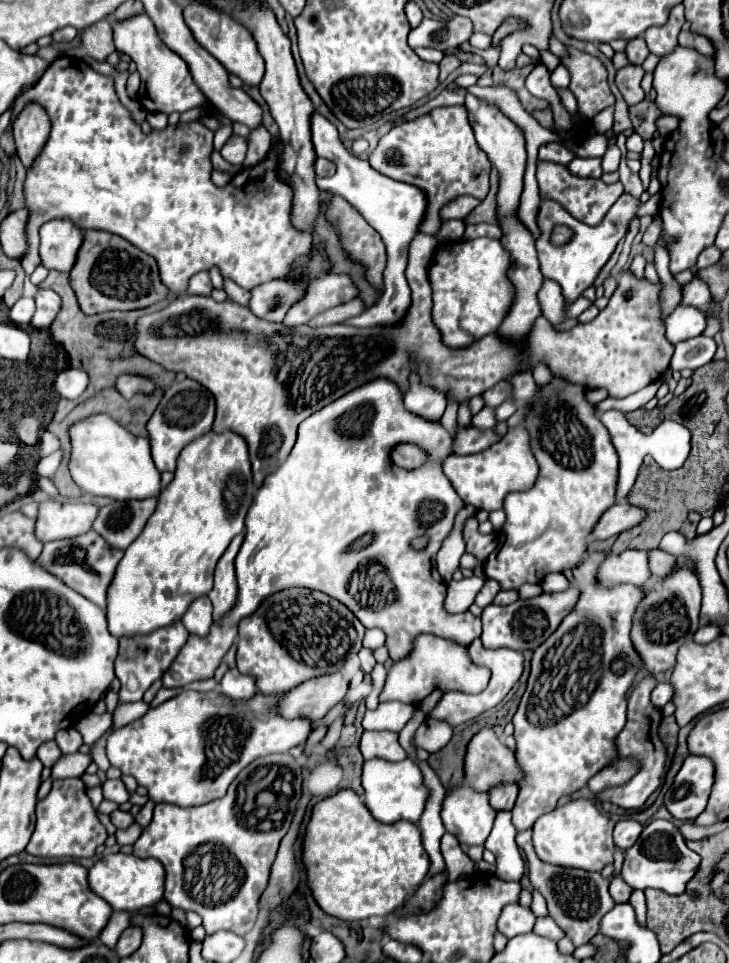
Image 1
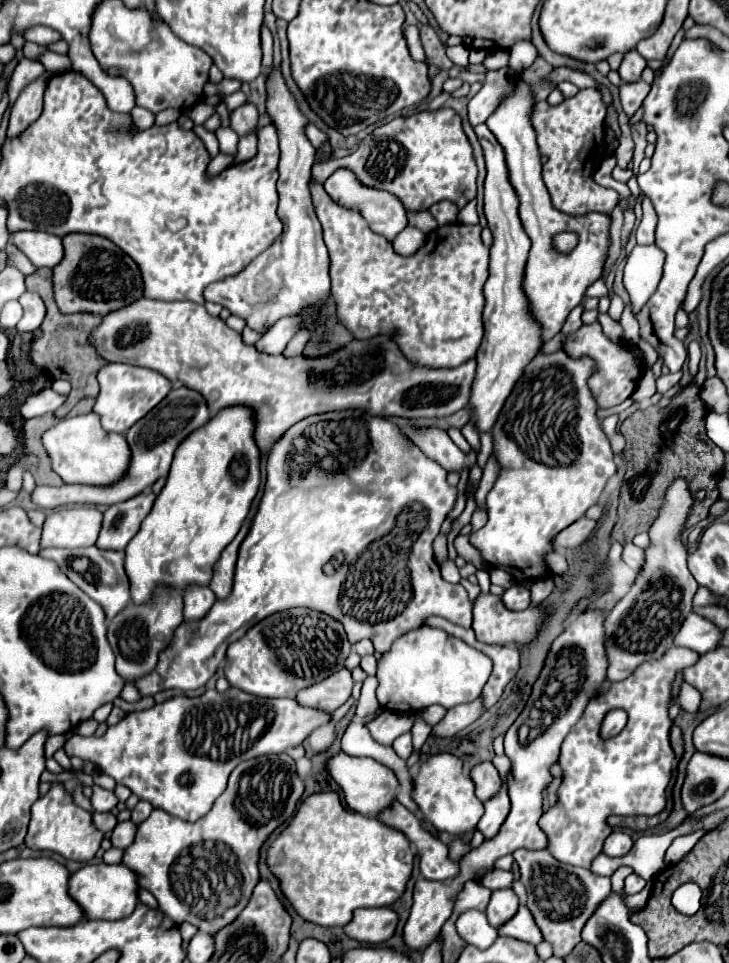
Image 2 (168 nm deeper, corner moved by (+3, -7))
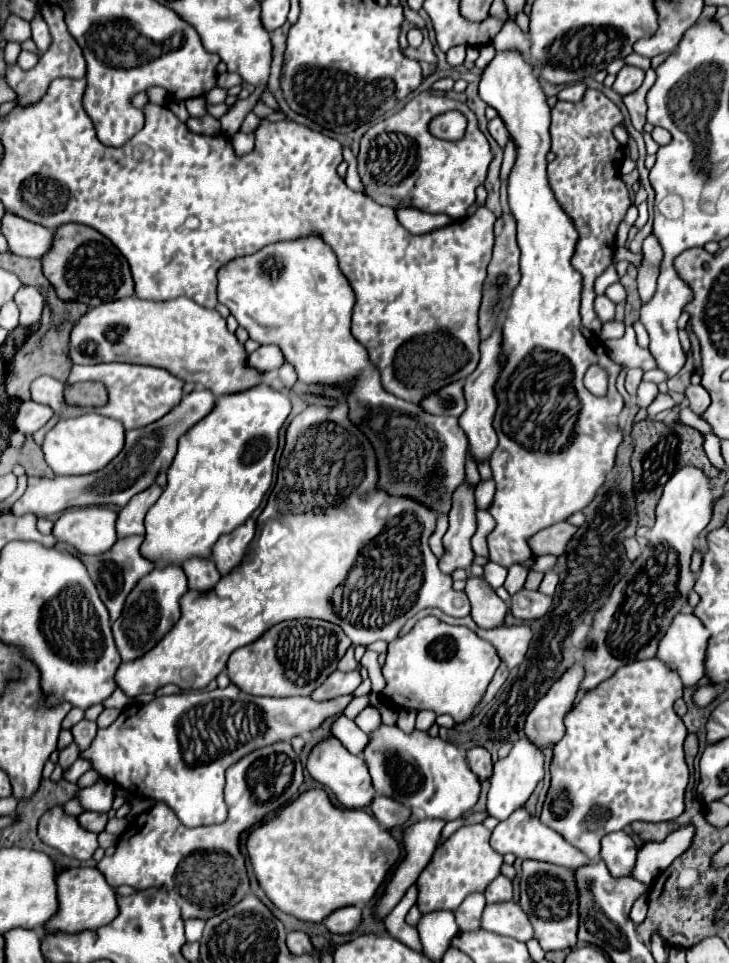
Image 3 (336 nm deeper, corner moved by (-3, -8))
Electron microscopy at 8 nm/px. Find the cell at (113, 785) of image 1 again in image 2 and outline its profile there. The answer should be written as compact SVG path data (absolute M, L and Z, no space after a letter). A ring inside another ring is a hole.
M94 785L92 791L94 791L94 793L92 793L92 797L90 797L90 803L92 803L94 811L112 811L112 809L116 807L118 799L114 797L112 791L106 791L106 789L98 787L98 785Z

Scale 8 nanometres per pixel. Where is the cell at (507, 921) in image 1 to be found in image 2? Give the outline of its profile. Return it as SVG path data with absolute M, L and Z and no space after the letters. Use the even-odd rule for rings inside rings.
M512 889L492 891L492 899L490 899L488 907L486 907L486 915L488 915L488 921L490 921L492 927L500 927L516 911L518 911L518 897L516 897L516 893Z

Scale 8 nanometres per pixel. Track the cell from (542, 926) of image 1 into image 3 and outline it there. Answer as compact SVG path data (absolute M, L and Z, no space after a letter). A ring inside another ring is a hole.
M518 902L488 904L482 916L482 928L494 934L512 936L520 942L528 942L530 938L534 938L534 928Z

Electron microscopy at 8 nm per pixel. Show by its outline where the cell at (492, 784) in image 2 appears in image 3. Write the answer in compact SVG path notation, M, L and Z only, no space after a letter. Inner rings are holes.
M472 748L468 750L468 764L470 764L470 770L480 778L480 780L488 780L492 776L492 758L490 758L490 752L484 750L484 748Z

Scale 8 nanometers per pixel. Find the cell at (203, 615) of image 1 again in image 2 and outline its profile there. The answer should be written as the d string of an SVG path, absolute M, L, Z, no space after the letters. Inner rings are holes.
M188 587L188 591L184 591L184 619L202 619L214 601L216 595L210 587Z

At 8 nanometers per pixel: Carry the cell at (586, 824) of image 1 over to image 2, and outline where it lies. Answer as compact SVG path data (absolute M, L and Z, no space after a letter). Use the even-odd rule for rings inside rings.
M670 647L660 659L646 661L628 679L622 679L618 683L612 683L612 687L606 693L596 695L590 699L580 723L572 727L572 731L566 735L562 747L560 747L560 759L558 765L562 767L562 783L558 787L558 803L552 805L544 815L540 817L540 829L548 835L548 851L560 859L562 863L576 865L576 867L590 867L592 859L602 851L604 839L612 833L608 825L610 815L652 817L664 811L666 807L666 787L672 779L672 767L674 767L674 749L670 745L670 729L674 721L668 717L668 705L672 701L672 681L676 677L676 671L682 671L684 667L696 663L698 655L684 647ZM612 709L624 709L628 715L626 727L612 739L600 737L600 725L608 711Z

